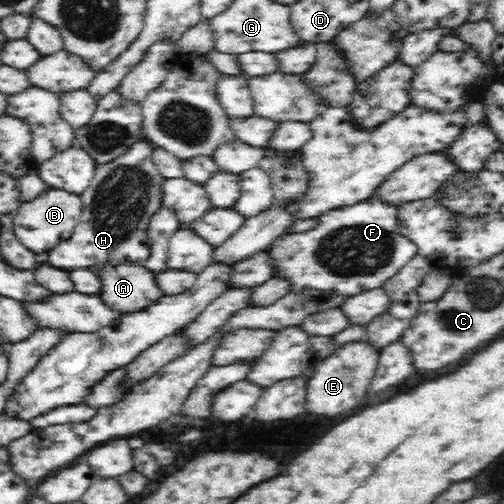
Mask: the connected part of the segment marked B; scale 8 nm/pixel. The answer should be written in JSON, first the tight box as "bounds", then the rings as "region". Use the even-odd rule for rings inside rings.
{"bounds":[13,189,84,258],"region":[[[51,189],[37,198],[23,202],[20,212],[14,216],[13,232],[26,248],[34,251],[40,258],[59,242],[68,240],[76,226],[82,221],[84,201],[80,195],[61,189]]]}

